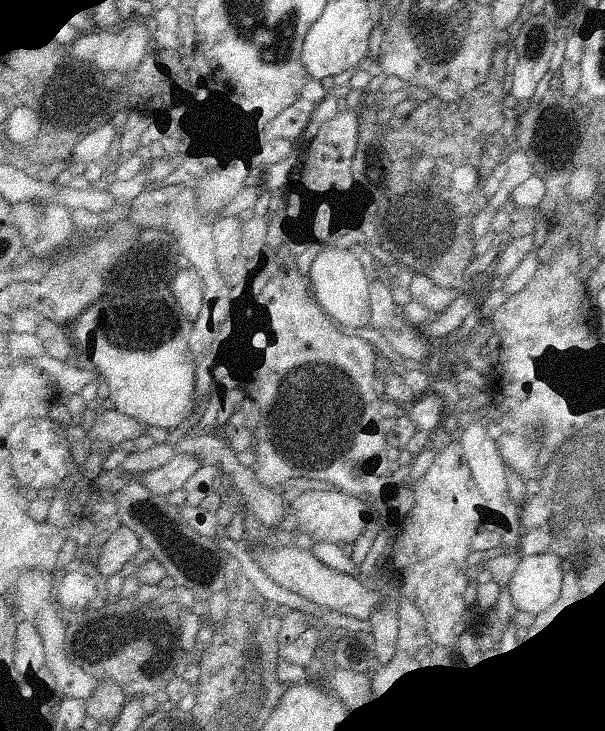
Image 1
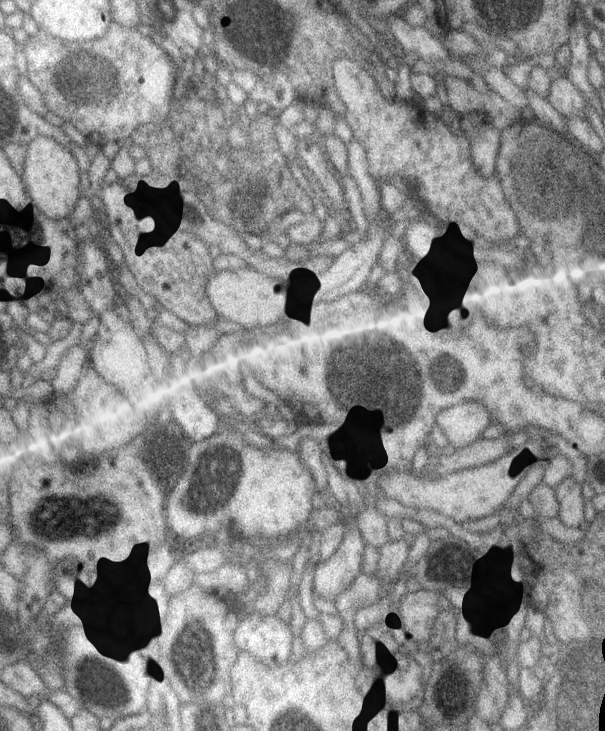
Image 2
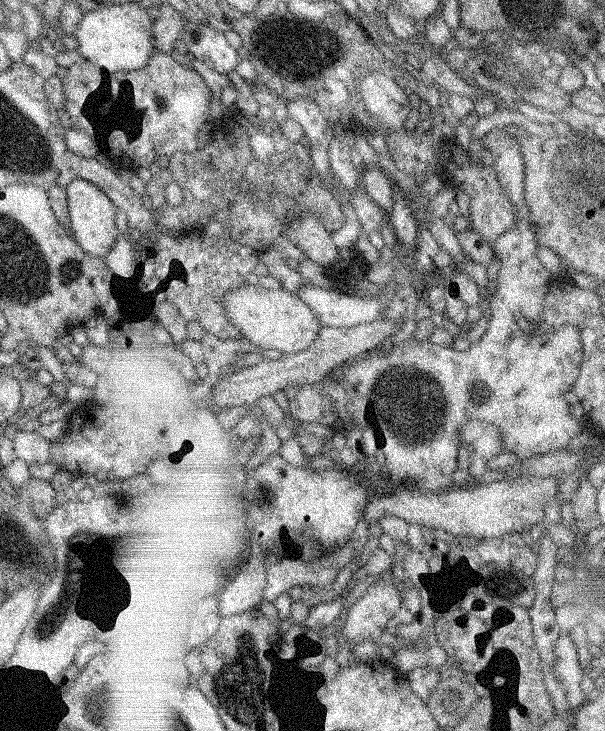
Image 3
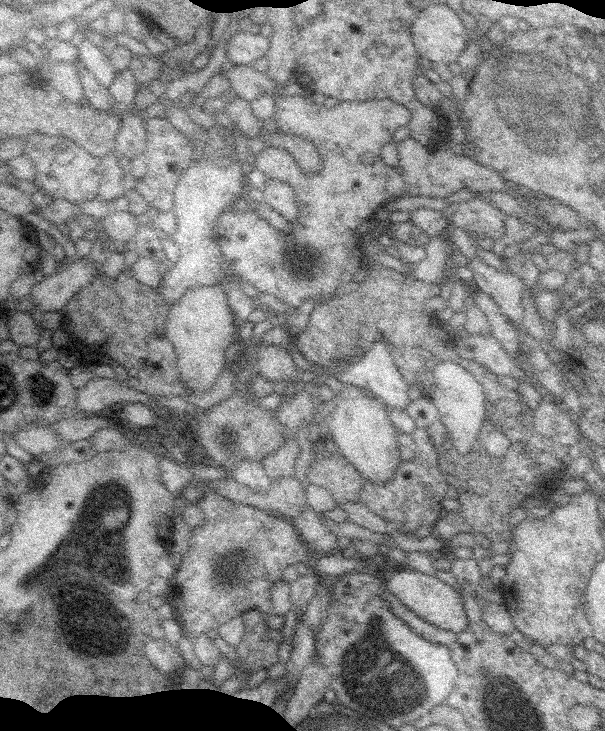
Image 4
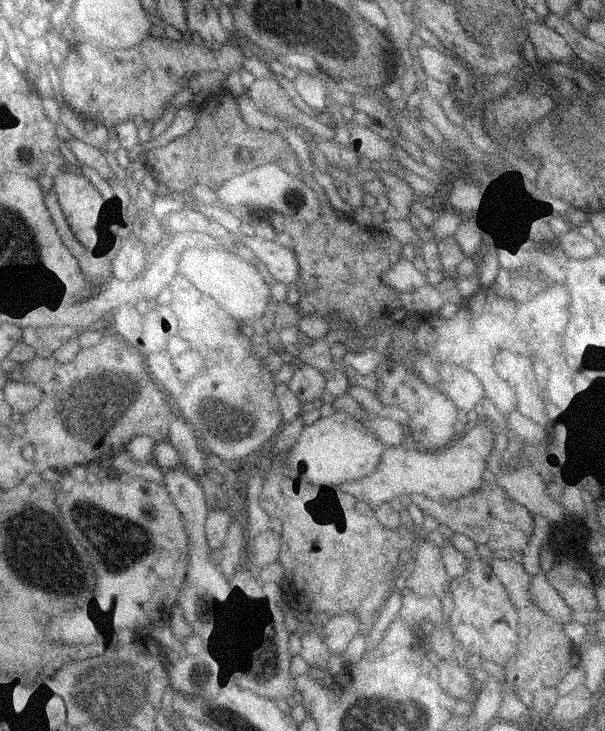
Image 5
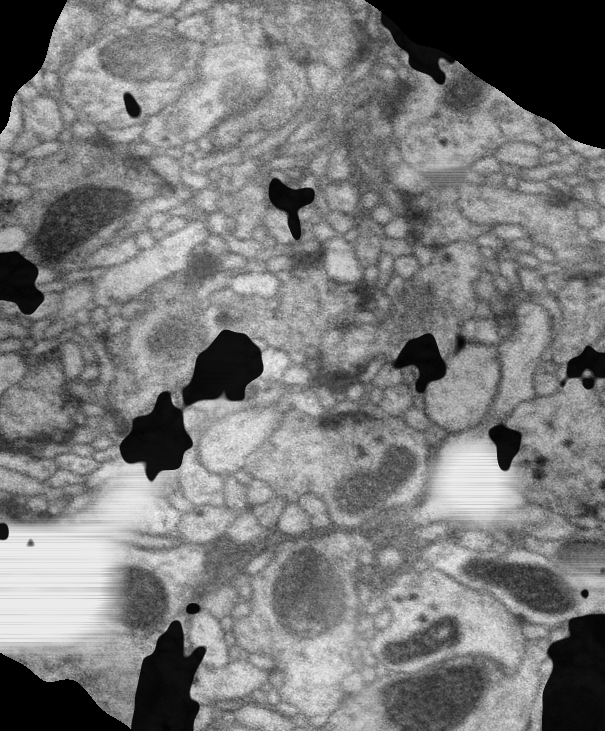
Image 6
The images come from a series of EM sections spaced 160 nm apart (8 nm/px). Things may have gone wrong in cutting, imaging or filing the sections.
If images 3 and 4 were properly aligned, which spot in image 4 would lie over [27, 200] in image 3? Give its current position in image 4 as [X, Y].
[442, 676]

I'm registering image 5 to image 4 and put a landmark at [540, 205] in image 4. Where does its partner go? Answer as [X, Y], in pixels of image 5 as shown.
[483, 131]

